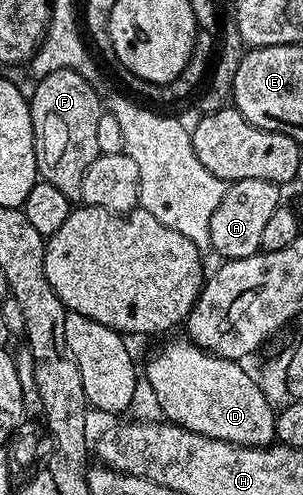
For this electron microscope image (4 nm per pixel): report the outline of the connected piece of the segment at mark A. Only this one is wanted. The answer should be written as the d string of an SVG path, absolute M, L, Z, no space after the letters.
M259 178L232 181L223 194L223 202L219 202L219 206L215 206L215 214L211 214L209 248L225 260L254 256L260 249L265 223L271 219L277 205L282 203L281 192L278 185Z

